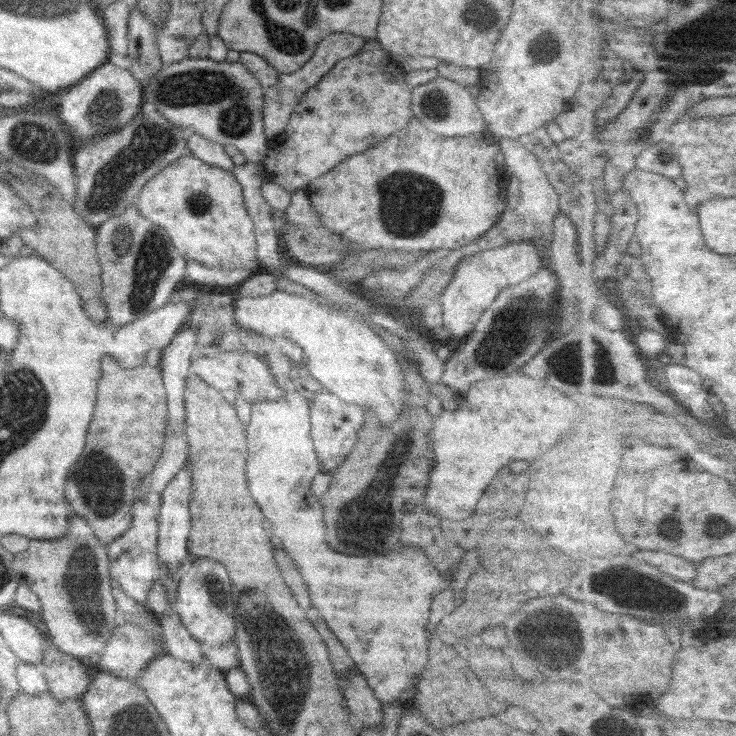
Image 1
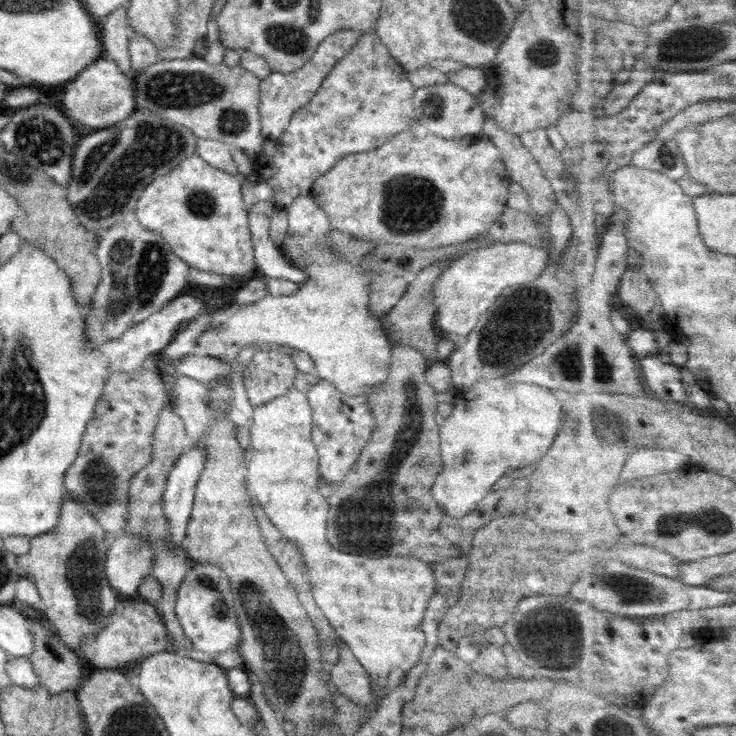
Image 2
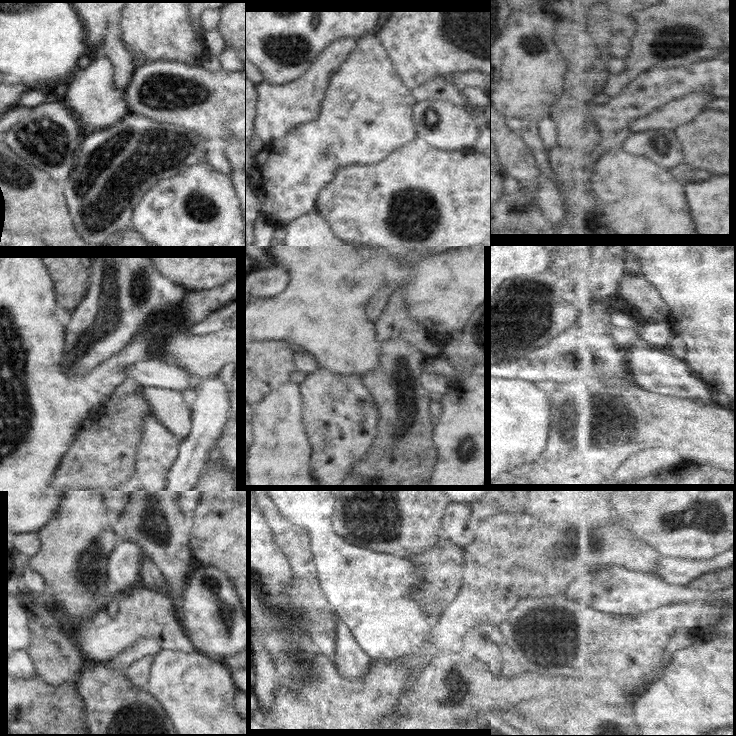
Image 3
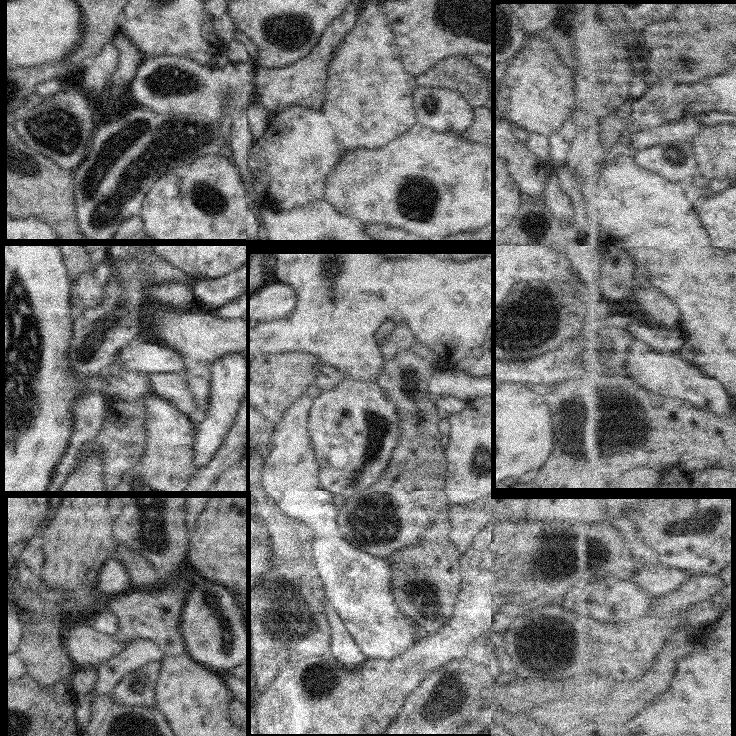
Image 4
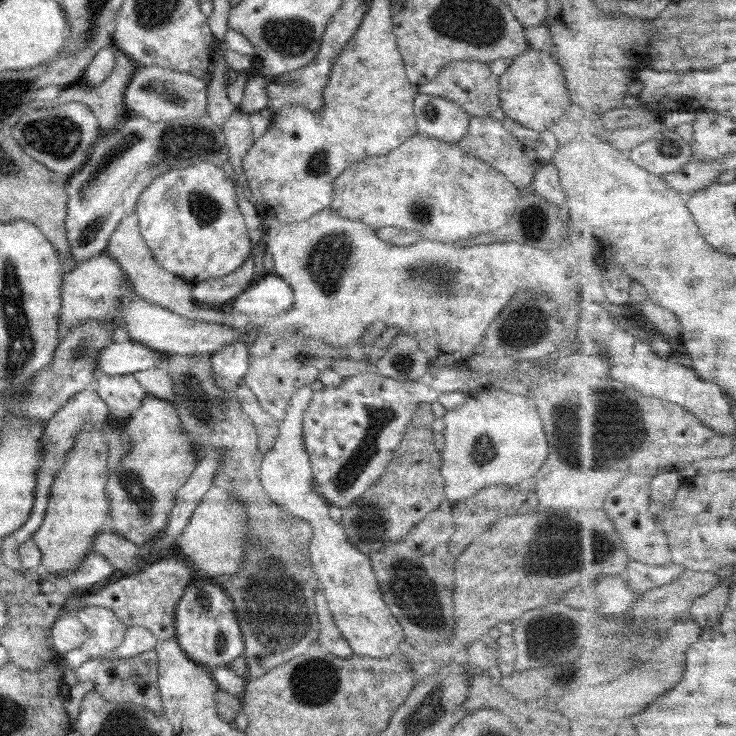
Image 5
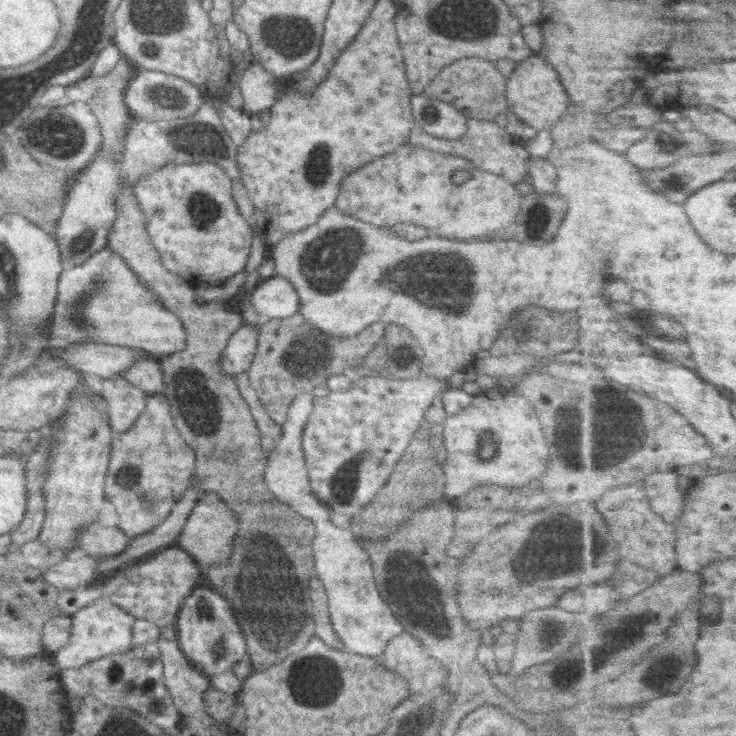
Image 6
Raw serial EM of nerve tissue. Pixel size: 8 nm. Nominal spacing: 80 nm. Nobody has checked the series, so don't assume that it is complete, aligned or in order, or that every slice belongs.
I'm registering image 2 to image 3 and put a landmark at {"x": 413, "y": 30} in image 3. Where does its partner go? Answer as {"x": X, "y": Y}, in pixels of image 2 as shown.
{"x": 414, "y": 19}

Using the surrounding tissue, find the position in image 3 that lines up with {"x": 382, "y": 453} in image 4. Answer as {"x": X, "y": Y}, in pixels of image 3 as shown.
{"x": 371, "y": 439}

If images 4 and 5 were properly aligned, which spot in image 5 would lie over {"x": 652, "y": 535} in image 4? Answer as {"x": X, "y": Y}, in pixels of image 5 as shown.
{"x": 657, "y": 528}

